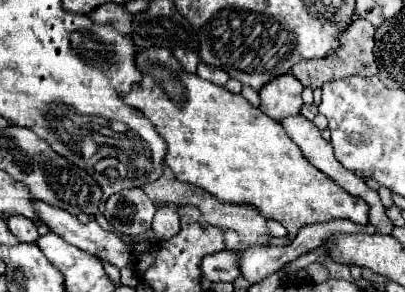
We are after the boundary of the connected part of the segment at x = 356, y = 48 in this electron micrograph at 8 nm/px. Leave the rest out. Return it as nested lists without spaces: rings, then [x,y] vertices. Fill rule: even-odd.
[[[357,16],[355,20],[351,20],[351,26],[347,26],[347,32],[343,32],[343,36],[339,36],[339,44],[343,44],[343,48],[339,48],[339,52],[329,52],[327,58],[323,58],[323,60],[301,60],[299,64],[295,64],[295,68],[291,68],[291,72],[303,86],[307,86],[311,90],[321,88],[329,80],[337,80],[337,78],[351,76],[351,74],[375,76],[377,64],[375,64],[375,56],[373,56],[373,44],[375,44],[373,34],[375,34],[373,24]]]

